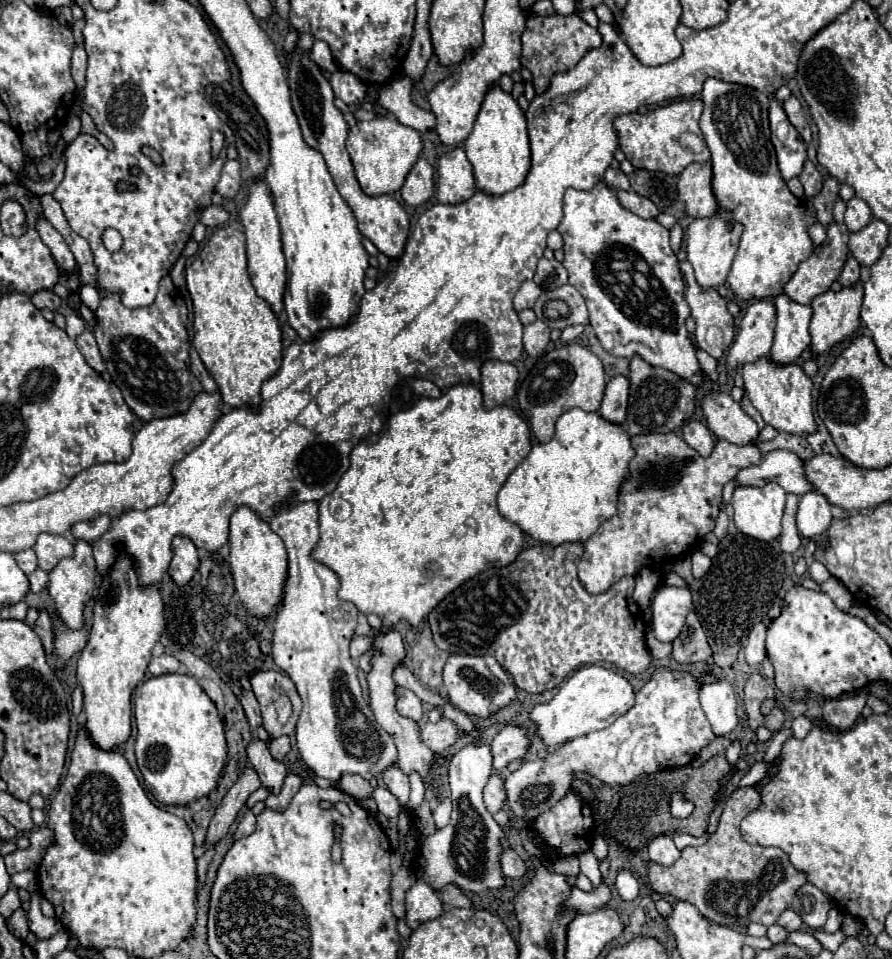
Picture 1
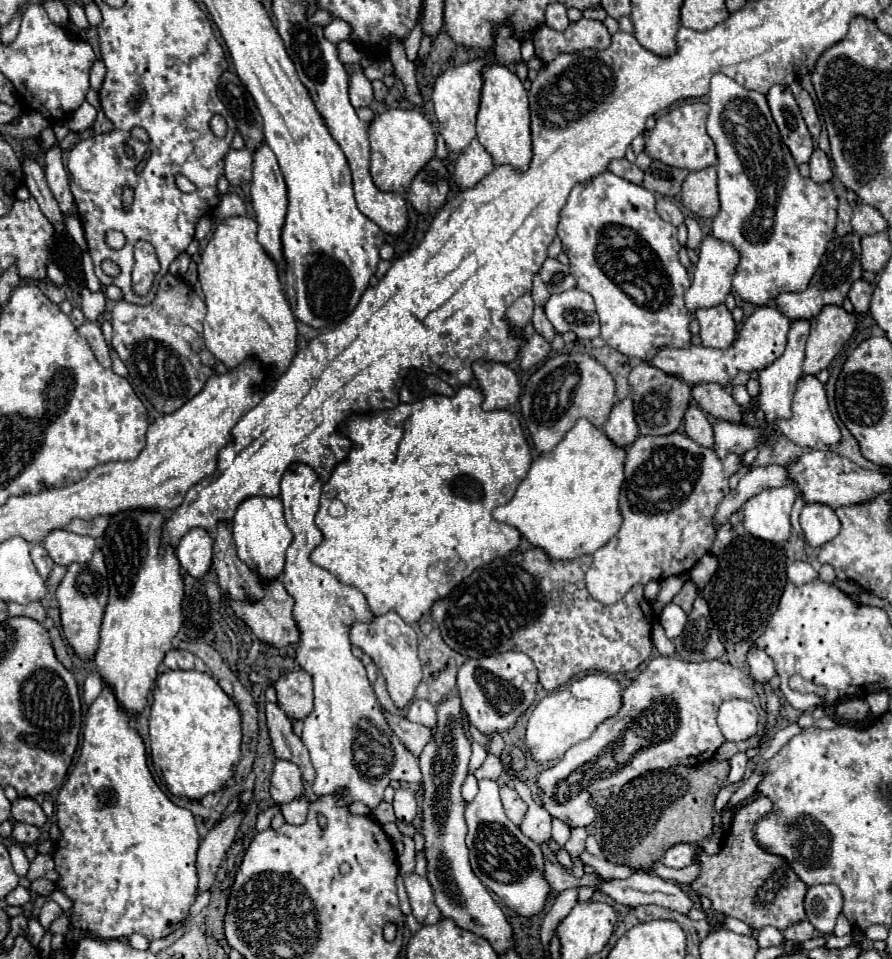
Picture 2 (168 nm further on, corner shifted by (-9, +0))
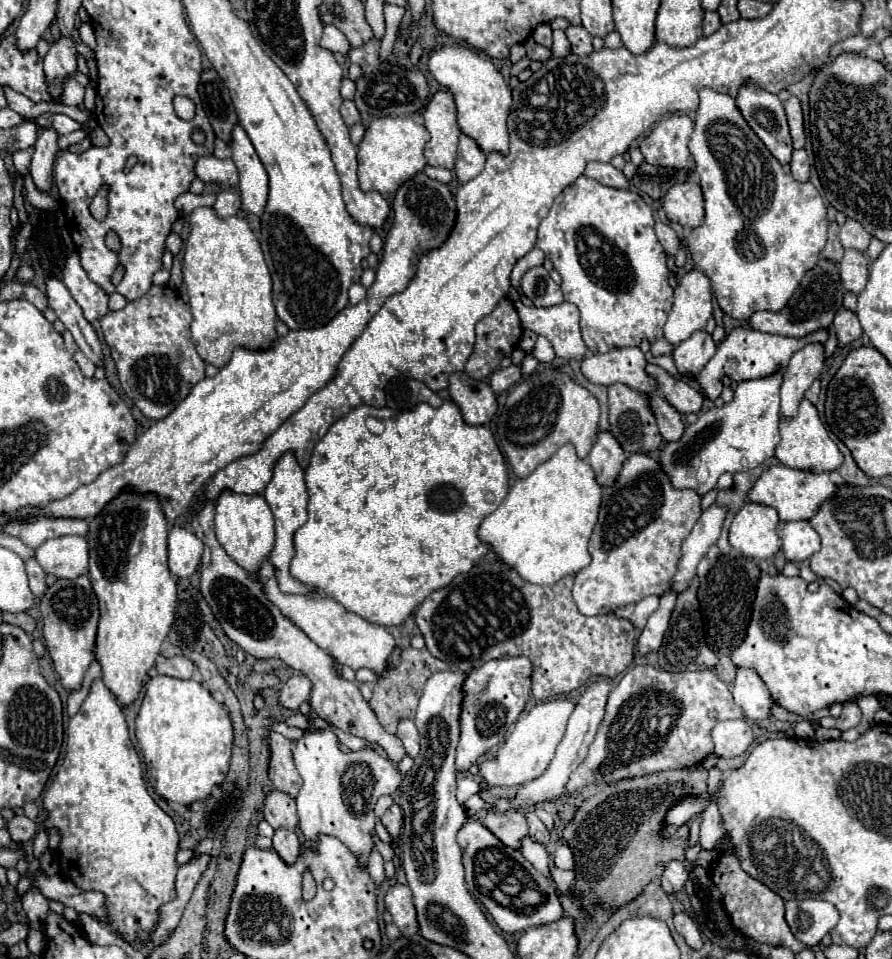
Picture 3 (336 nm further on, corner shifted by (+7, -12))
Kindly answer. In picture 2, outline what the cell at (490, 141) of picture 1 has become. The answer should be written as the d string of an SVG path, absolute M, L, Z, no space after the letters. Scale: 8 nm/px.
M486 66L484 68L484 86L482 102L478 110L478 140L484 150L492 156L496 166L512 164L516 172L524 172L532 162L532 138L530 138L530 108L528 92L514 72L506 66Z

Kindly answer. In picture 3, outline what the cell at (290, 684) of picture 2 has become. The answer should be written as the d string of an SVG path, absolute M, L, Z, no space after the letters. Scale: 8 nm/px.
M292 676L286 680L282 694L280 694L280 704L284 708L292 708L296 710L302 702L310 700L310 692L312 692L312 682L308 680L308 676Z

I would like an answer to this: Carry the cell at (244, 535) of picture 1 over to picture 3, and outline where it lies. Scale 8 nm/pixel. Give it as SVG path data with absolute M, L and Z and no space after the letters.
M232 490L220 492L216 498L216 538L226 554L244 570L256 572L258 564L274 548L274 516L262 494L236 494Z

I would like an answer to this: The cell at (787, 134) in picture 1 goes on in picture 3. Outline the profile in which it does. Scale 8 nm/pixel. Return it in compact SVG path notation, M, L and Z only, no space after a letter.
M748 80L744 86L740 86L736 106L742 112L748 126L772 152L772 156L780 164L788 164L792 156L792 140L788 132L784 106L778 100L778 96L768 90L762 90L752 80Z

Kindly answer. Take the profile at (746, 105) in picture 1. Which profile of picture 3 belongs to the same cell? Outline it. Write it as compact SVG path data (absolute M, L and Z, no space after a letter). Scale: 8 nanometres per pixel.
M710 88L700 90L700 108L690 138L690 152L696 160L696 174L706 202L704 224L694 228L686 238L694 264L710 278L712 292L724 314L736 320L748 320L758 310L778 312L792 298L804 274L816 266L824 250L828 220L822 196L812 182L800 184L792 174L784 174L780 162L742 118L734 98Z

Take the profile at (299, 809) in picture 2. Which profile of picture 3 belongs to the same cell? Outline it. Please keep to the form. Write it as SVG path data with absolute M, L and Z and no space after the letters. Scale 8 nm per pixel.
M284 828L276 830L276 834L272 838L272 846L286 864L294 864L300 856L300 840L290 830L284 830Z

